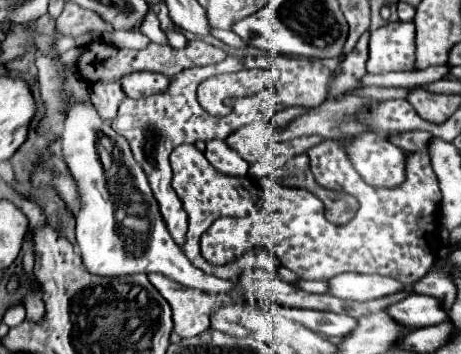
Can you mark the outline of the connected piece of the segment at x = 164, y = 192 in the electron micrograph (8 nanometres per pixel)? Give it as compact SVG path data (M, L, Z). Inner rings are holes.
M259 55L259 57L225 57L217 65L187 69L187 71L177 73L175 77L171 77L171 89L167 89L167 93L159 93L159 95L147 97L147 99L129 99L127 97L121 103L119 113L111 123L115 133L123 135L129 141L133 157L143 167L149 183L151 183L151 189L155 193L155 199L159 201L163 221L165 221L169 233L175 237L175 241L179 245L183 245L183 237L187 233L187 213L185 213L185 209L181 205L181 199L177 197L175 189L171 187L171 165L165 161L165 155L169 155L181 143L209 141L209 139L215 139L215 137L225 139L235 129L239 129L239 127L251 123L255 117L259 117L261 113L251 113L251 103L245 103L243 97L229 101L231 113L227 117L209 115L197 101L197 87L207 77L213 77L213 75L219 75L219 73L241 71L241 69L255 69L255 67L257 69L269 69L269 67L273 67L273 59L267 57L267 55Z

